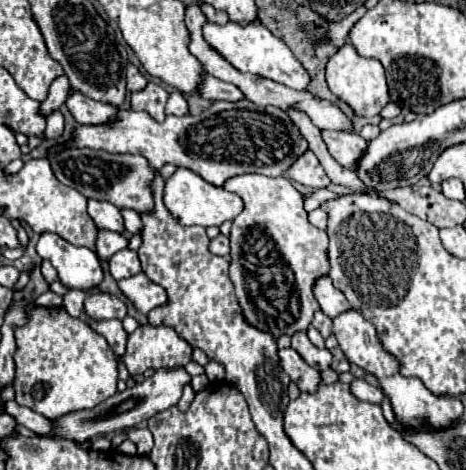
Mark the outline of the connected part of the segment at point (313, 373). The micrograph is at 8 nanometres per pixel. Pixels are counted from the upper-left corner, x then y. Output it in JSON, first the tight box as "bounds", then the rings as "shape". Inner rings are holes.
{"bounds":[277,348,321,392],"shape":[[[285,348],[285,350],[277,350],[279,360],[283,370],[289,374],[291,382],[295,382],[299,386],[301,392],[315,392],[321,376],[317,370],[311,370],[311,366],[307,366],[307,362],[293,350],[293,348]]]}

